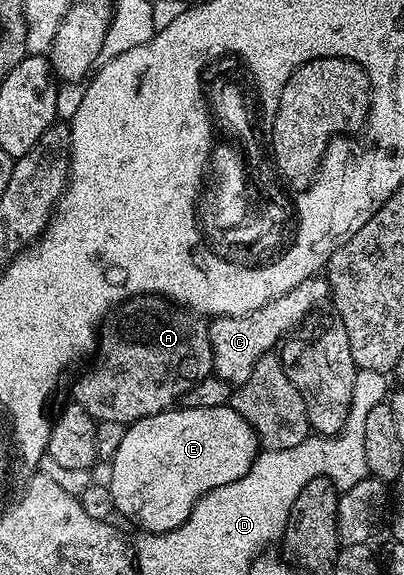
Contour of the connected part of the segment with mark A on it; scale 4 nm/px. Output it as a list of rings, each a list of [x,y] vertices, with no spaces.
[[[145,295],[125,301],[101,324],[98,330],[98,352],[95,354],[96,366],[86,370],[73,383],[71,400],[81,405],[96,422],[122,423],[125,427],[150,415],[166,412],[200,380],[213,376],[208,327],[207,320],[162,297]]]

